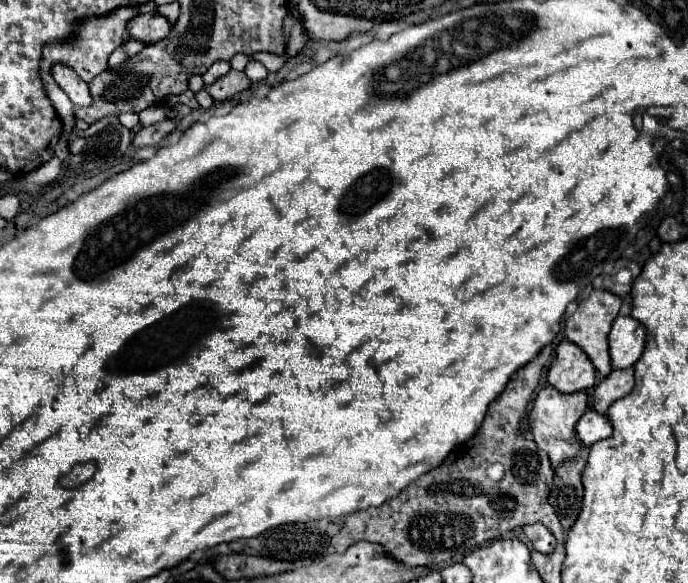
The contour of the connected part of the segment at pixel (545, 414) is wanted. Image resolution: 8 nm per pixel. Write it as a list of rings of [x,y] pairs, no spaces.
[[[546,385],[538,391],[536,399],[534,399],[534,407],[528,415],[528,431],[532,433],[536,445],[548,453],[550,463],[556,467],[560,461],[564,459],[572,459],[572,457],[584,457],[588,455],[588,449],[582,447],[576,439],[576,421],[582,417],[582,413],[588,409],[588,401],[586,401],[586,393],[560,393],[556,391],[552,385]]]

